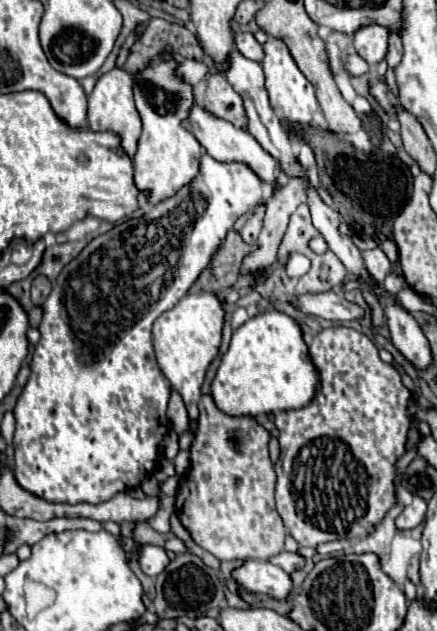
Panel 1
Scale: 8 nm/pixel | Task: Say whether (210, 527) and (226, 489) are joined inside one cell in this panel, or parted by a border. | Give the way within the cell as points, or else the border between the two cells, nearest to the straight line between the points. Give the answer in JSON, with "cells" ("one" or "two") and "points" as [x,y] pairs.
{"cells":"one","points":[[230,523]]}

